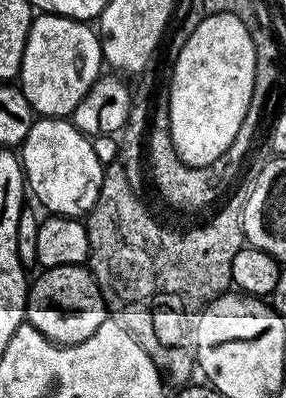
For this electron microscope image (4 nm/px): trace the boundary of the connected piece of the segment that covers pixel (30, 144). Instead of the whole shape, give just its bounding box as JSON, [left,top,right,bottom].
[20,117,103,219]

